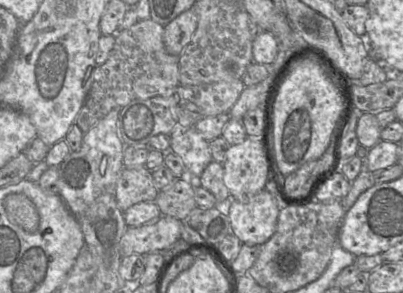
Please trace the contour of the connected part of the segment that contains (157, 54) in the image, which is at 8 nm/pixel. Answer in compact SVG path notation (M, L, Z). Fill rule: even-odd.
M151 18L118 30L108 59L92 71L92 82L74 123L83 133L91 129L112 109L122 108L134 99L149 99L180 84L179 55L169 54L163 42L164 26Z

